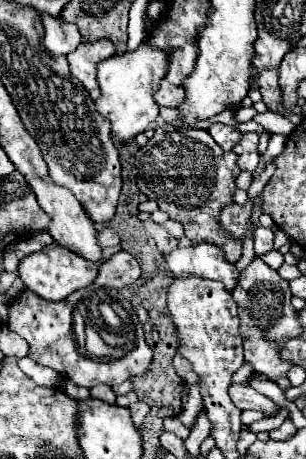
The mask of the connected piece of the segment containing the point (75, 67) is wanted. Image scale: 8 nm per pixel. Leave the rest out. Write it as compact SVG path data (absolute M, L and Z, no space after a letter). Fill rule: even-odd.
M100 39L96 43L80 43L70 55L68 55L68 63L70 63L70 71L76 79L80 79L80 83L90 91L98 87L96 81L96 65L108 57L112 57L114 45L106 39Z

